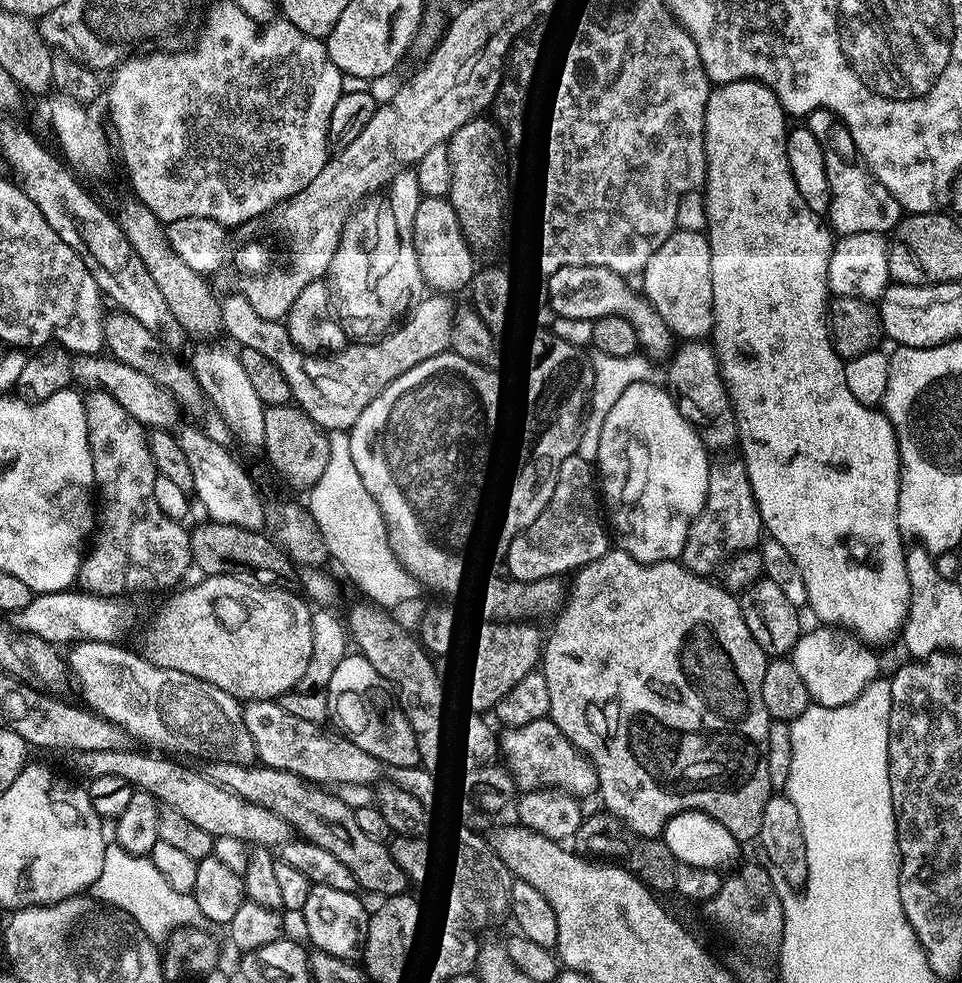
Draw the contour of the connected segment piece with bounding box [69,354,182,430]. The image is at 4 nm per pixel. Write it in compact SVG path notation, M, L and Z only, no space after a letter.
M73 355L69 361L73 379L78 382L79 380L88 382L92 384L90 386L99 386L103 391L111 394L118 404L126 410L128 416L135 418L147 429L172 430L179 425L178 418L182 414L182 408L175 396L162 385L154 382L148 375L142 374L141 371L126 366L115 357L105 356L106 358L104 358L103 356L105 355Z

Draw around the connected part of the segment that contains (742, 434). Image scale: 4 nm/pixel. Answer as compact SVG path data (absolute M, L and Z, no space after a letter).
M735 79L732 83L727 85L726 91L728 93L724 96L724 137L723 143L726 145L726 151L722 157L724 163L724 204L728 209L724 212L724 258L726 261L732 263L732 281L726 286L726 306L716 313L716 323L714 325L714 347L716 349L718 359L720 361L720 372L724 375L724 385L728 387L728 396L732 399L732 409L736 411L736 426L738 429L738 442L740 446L744 446L744 457L742 462L748 470L748 477L750 478L750 486L754 490L756 498L756 505L760 511L760 520L764 523L764 532L767 533L771 539L776 540L782 546L786 546L786 550L790 554L790 558L794 558L794 562L798 566L798 570L802 574L802 578L806 582L806 592L808 594L808 605L810 612L817 616L819 623L824 626L835 626L865 642L869 645L877 646L876 644L884 644L887 640L892 640L901 635L904 627L904 621L908 618L908 607L910 606L910 578L907 574L906 568L906 541L905 533L900 531L900 523L898 522L898 494L900 493L900 443L896 441L896 431L892 428L892 423L888 421L888 417L884 415L883 411L876 408L867 408L862 402L858 402L858 398L854 398L854 394L850 394L850 386L846 386L846 374L844 373L845 361L840 359L839 354L836 352L835 345L832 344L832 333L830 331L830 287L828 285L828 267L832 258L834 249L834 233L827 223L822 219L821 213L810 210L806 204L806 198L798 192L798 186L792 175L790 162L788 161L788 134L790 131L790 120L787 115L782 111L780 100L772 91L769 90L764 84L757 83L756 80L750 79Z

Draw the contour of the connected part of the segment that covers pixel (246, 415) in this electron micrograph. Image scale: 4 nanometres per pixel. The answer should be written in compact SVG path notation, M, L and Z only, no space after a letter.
M214 346L205 347L205 352L198 353L190 361L190 367L196 374L196 380L204 392L207 403L219 412L229 432L236 428L231 435L237 441L241 440L248 448L263 449L266 434L266 422L264 421L266 405L258 398L254 386L250 386L250 378L246 378L246 370L242 370L239 355L235 351L227 352L224 348L210 347Z

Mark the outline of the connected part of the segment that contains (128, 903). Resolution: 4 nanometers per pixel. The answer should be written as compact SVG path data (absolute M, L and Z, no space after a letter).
M115 842L105 847L102 874L98 874L90 892L100 903L122 910L156 942L163 941L166 934L176 928L176 920L197 920L199 925L206 920L202 913L196 916L199 906L197 902L192 904L195 898L184 900L184 892L176 896L178 890L172 888L167 875L147 855L132 856Z

